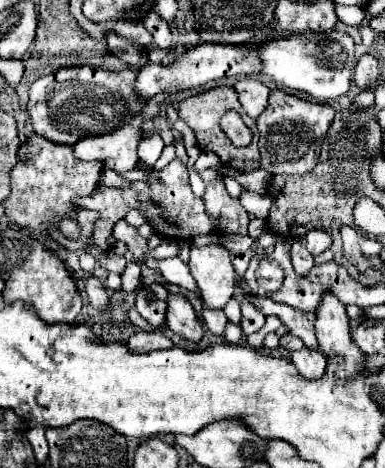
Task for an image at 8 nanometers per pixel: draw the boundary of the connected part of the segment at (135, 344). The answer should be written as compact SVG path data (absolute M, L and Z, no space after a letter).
M138 331L128 339L128 349L134 353L148 353L154 349L170 349L174 343L164 335L164 333L148 333L148 331Z

